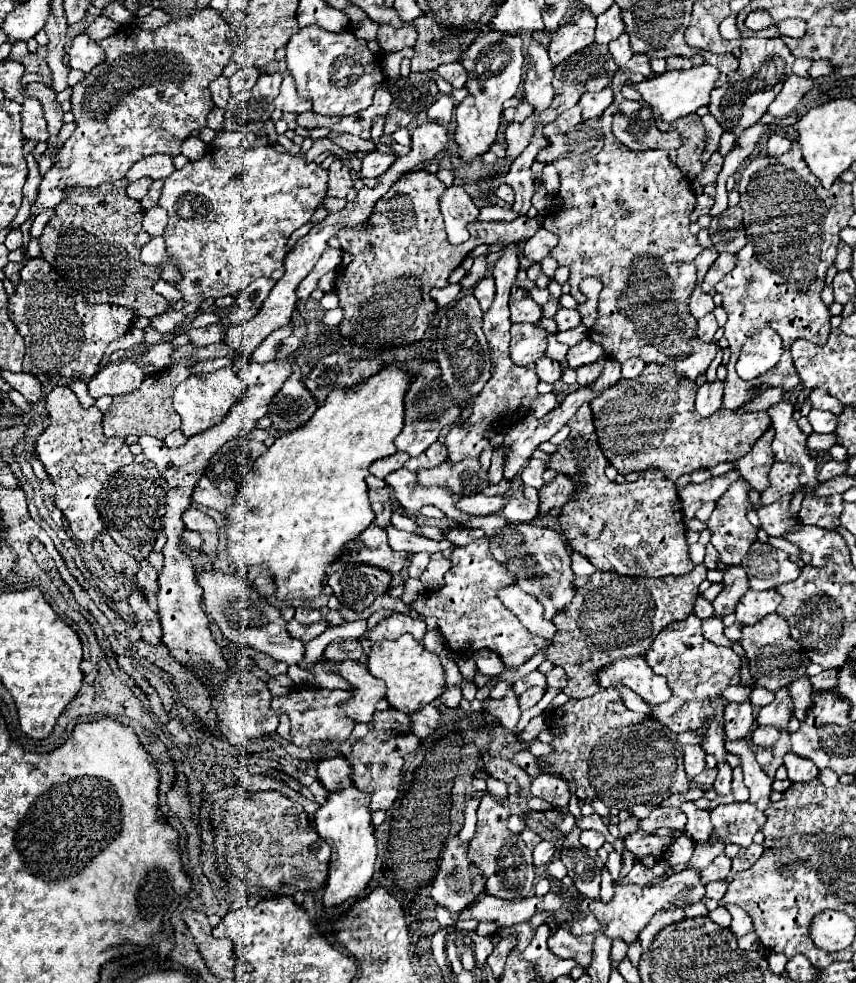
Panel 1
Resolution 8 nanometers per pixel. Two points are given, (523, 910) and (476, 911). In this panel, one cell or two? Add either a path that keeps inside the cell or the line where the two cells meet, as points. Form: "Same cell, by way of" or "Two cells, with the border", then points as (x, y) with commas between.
Same cell, by way of (500, 912)

